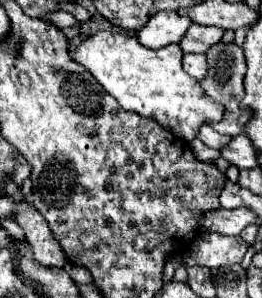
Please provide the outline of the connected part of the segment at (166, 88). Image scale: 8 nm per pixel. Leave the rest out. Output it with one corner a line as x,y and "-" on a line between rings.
99,31
91,37
87,37
85,41
81,41
81,45
71,53
71,57
81,63
87,71
91,71
91,75
103,85
103,89
117,99
117,103
125,109
125,111
133,111
139,113
141,117
149,117
153,121
157,121
161,127
165,127
167,131
175,133
175,137
183,137
185,141
193,141
197,139
199,127
201,125
209,125
209,123
217,123
223,119
225,107
215,103
201,87
199,81
195,81
193,77
189,77
183,71
183,51
179,45
167,45
163,49
147,49
139,43
139,39
131,33
113,33
113,31

